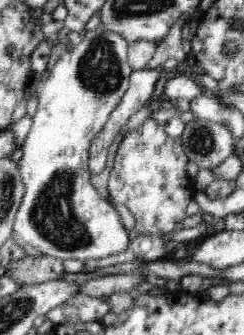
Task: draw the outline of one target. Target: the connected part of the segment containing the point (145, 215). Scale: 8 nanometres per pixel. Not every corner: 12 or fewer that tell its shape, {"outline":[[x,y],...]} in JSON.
{"outline":[[149,118],[107,182],[139,235],[161,238],[197,192],[182,138]]}

